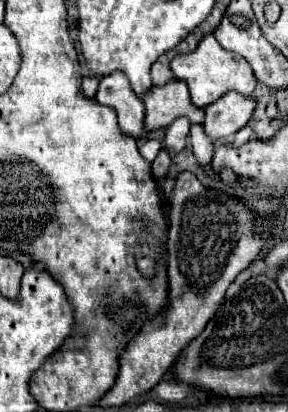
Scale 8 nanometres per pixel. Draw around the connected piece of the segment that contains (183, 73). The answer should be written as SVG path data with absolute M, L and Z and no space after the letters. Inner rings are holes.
M206 35L200 41L196 51L186 53L186 55L176 55L170 61L170 69L178 81L184 81L188 85L192 103L200 109L208 107L210 103L214 103L216 99L220 99L224 93L228 93L232 89L242 95L252 95L252 91L254 91L254 77L252 77L252 69L250 69L248 61L232 51L222 49L214 35Z

